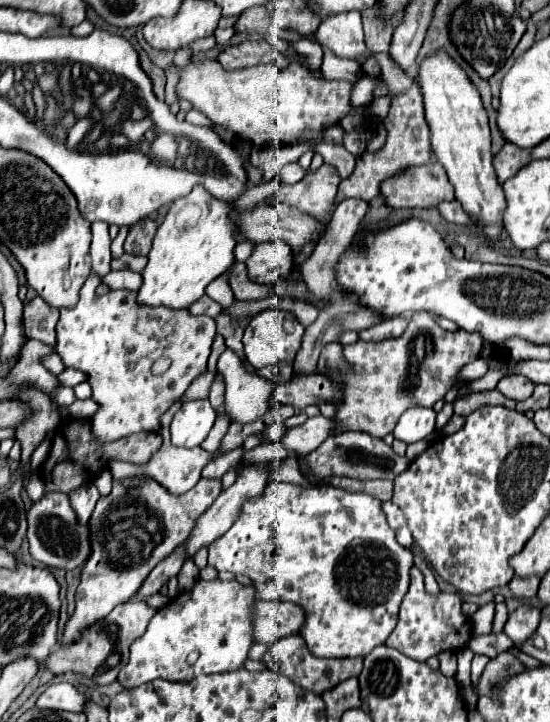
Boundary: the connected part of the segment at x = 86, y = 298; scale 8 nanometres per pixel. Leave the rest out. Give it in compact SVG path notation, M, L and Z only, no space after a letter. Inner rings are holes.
M89 275L85 285L81 287L79 303L73 309L63 309L61 319L57 323L57 347L55 351L61 355L67 367L79 369L89 377L89 385L93 389L93 401L99 403L99 411L93 417L93 433L99 443L117 441L131 433L139 431L159 431L159 417L187 391L187 387L207 371L207 357L211 353L213 337L215 337L215 321L207 315L191 315L189 311L171 311L167 307L141 307L137 305L135 291L111 291L107 295L97 295L95 289L99 285L97 275ZM159 357L169 357L171 367L165 375L151 375L151 365Z

